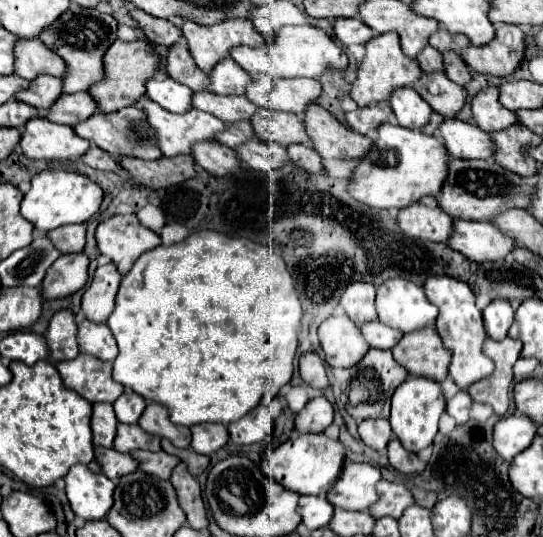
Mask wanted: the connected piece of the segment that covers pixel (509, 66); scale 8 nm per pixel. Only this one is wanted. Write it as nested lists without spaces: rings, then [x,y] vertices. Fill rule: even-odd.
[[[517,25],[497,27],[497,37],[481,47],[469,45],[461,51],[463,61],[477,73],[507,77],[525,59],[525,33]]]

